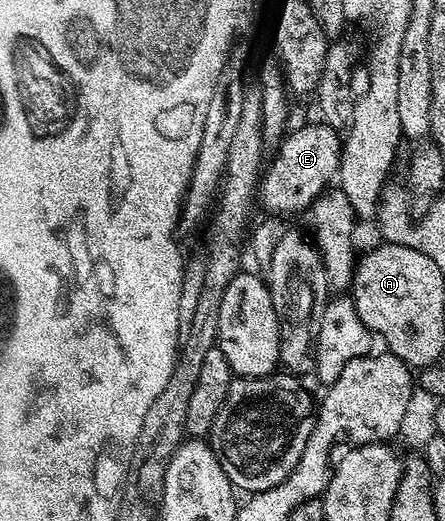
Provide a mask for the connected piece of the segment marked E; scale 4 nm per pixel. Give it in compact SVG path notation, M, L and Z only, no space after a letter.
M315 121L303 125L292 131L280 142L282 143L277 155L266 166L259 183L259 199L264 207L279 215L291 215L303 209L308 210L321 194L330 186L328 185L338 176L341 163L341 146L343 144L340 132L322 121Z

